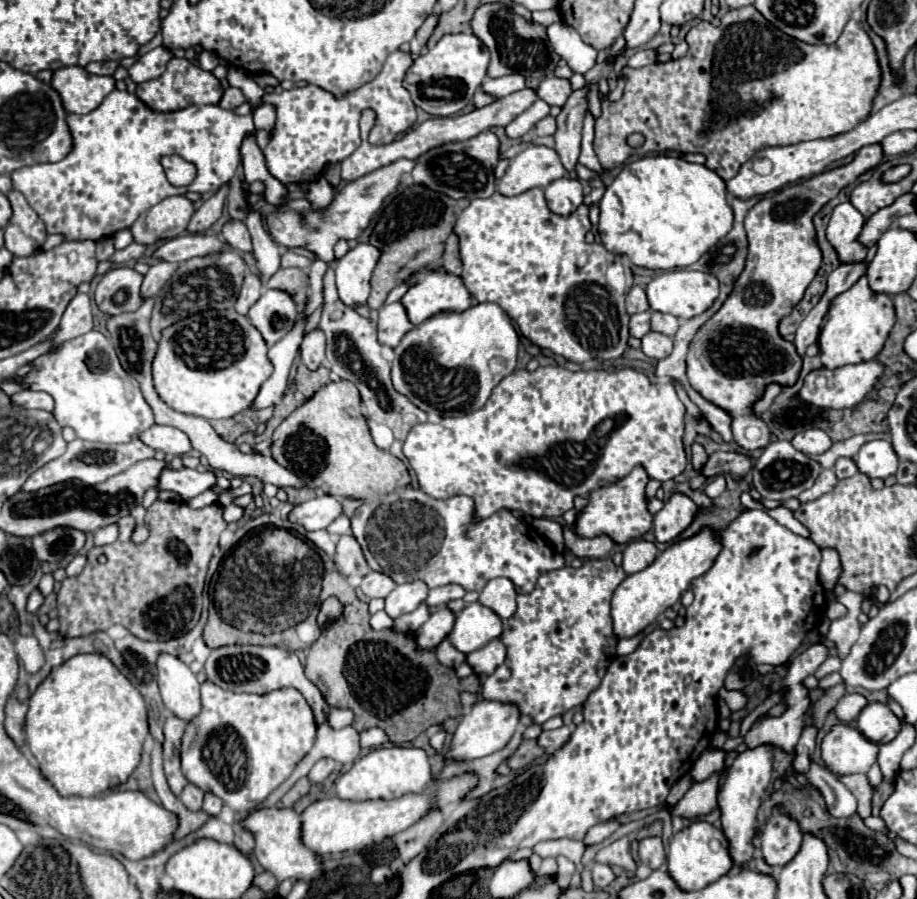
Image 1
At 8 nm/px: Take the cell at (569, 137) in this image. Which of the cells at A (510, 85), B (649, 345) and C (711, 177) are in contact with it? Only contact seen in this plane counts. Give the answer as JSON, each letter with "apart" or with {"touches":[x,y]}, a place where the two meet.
{"A":"apart","B":"apart","C":"apart"}

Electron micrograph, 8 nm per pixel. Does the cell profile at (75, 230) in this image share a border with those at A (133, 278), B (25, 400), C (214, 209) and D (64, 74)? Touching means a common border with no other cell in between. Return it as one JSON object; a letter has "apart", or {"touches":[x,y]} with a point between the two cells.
{"A":"apart","B":"apart","C":{"touches":[218,189]},"D":{"touches":[92,109]}}

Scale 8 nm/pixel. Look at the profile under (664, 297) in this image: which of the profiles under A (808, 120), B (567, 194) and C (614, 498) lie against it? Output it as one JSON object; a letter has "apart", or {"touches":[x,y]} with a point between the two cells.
{"A":"apart","B":"apart","C":"apart"}

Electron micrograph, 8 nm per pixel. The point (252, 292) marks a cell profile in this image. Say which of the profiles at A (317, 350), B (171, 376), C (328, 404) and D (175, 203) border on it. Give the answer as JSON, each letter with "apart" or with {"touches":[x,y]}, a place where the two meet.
{"A":"apart","B":{"touches":[239,313]},"C":"apart","D":"apart"}

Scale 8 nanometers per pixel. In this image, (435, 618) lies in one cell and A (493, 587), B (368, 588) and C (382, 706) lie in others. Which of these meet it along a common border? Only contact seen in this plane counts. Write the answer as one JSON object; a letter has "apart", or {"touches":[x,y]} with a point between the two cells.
{"A":"apart","B":"apart","C":{"touches":[420,647]}}

